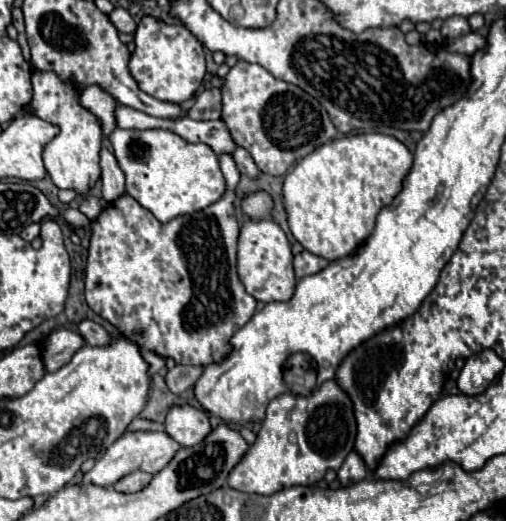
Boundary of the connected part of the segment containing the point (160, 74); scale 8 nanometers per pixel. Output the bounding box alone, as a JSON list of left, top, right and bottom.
[129,16,205,104]

